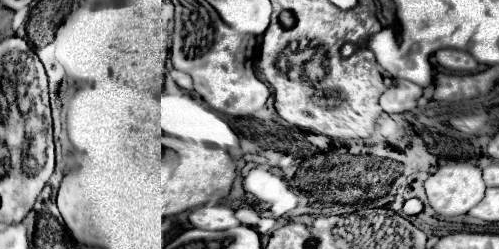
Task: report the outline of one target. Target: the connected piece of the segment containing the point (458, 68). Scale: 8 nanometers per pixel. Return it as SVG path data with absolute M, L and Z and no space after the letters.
M451 48L437 50L435 58L443 68L455 70L455 72L475 72L479 68L477 60L463 50L451 50Z

